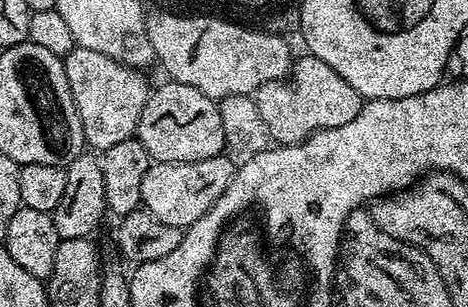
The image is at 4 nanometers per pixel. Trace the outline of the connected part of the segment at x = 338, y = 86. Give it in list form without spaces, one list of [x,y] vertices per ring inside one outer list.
[[[309,52],[303,55],[299,62],[297,59],[293,63],[288,80],[265,82],[252,95],[270,133],[271,143],[280,146],[295,146],[316,132],[340,128],[340,124],[353,120],[364,105],[362,95],[348,84],[348,80],[344,80],[344,76],[340,76],[340,72],[336,72],[336,68],[328,68],[324,60]]]

